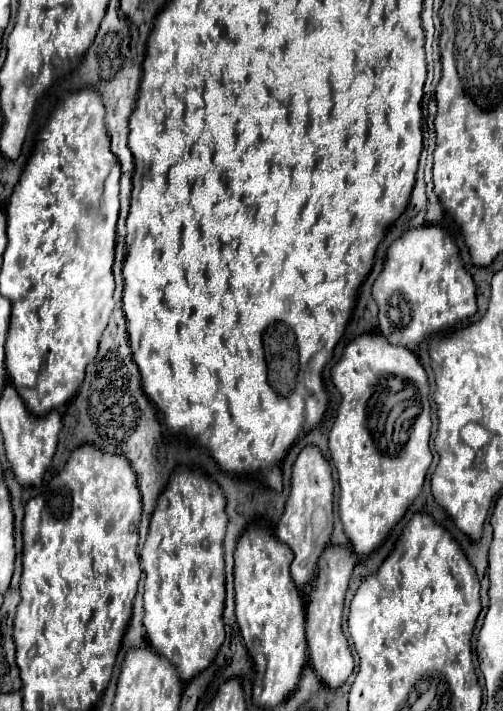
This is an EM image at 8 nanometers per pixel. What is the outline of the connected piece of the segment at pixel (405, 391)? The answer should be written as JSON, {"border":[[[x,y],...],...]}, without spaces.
{"border":[[[366,333],[346,345],[342,359],[332,369],[332,381],[342,393],[342,403],[328,435],[332,461],[338,469],[340,483],[338,511],[354,551],[358,555],[370,555],[384,543],[390,529],[402,519],[406,509],[418,497],[432,463],[428,377],[414,351],[402,349],[402,345],[390,345],[380,333]]]}

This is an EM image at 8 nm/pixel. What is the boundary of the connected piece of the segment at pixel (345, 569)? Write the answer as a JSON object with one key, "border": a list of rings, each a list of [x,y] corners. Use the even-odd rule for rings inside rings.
{"border":[[[328,547],[318,561],[318,575],[312,583],[312,591],[308,595],[306,605],[306,637],[308,637],[308,659],[316,675],[330,689],[336,689],[346,683],[354,669],[352,649],[348,639],[342,633],[342,605],[348,589],[348,579],[356,565],[356,555],[346,547]]]}

